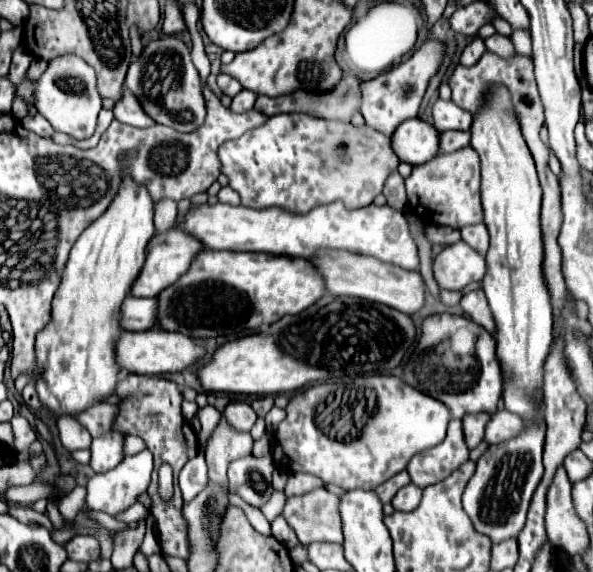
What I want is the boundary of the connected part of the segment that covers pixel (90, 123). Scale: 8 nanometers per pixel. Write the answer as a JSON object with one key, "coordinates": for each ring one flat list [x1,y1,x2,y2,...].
{"coordinates":[[74,54,60,56,48,64,48,70,38,78,36,110,50,122,56,132,64,132,74,140,88,140,96,130,102,98,96,90,96,74,82,58]]}

